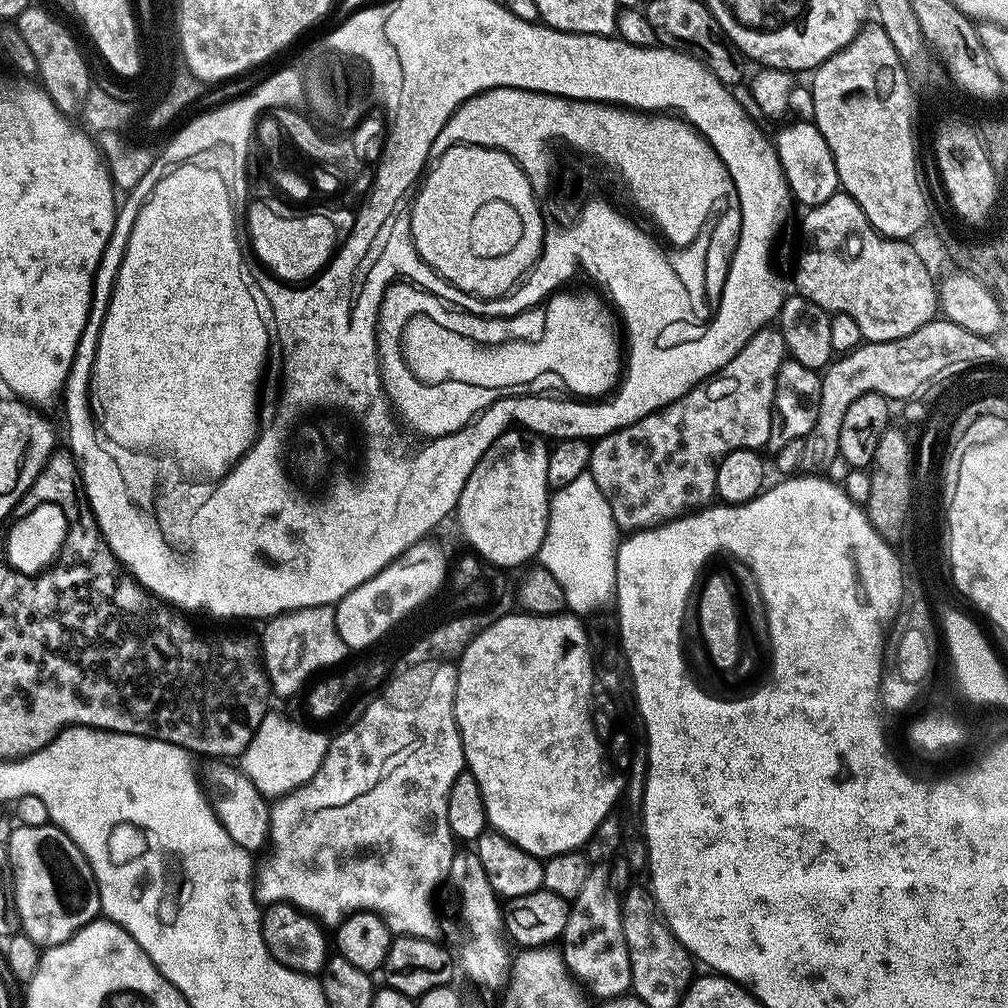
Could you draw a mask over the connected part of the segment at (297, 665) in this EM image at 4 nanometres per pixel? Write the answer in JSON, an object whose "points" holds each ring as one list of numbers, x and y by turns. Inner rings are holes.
{"points":[[327,604,284,612,281,616,271,617,263,626,262,659,277,697,294,695,304,683,303,688,309,683,308,676,342,663,349,652,346,642,342,642,342,634,338,634,336,609]]}

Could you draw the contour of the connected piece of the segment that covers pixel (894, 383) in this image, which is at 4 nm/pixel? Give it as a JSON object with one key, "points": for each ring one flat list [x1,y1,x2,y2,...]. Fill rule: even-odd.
{"points":[[937,318,918,326,914,334,890,342,864,342,854,351,833,359,823,369,820,377,820,401,818,416,812,431,804,437,799,471,804,474,820,474,840,450,840,423,854,402,863,392,879,392,889,401,918,397,916,388,922,388,924,380,944,373,946,369,965,364,970,370,979,369,997,359,993,341,979,336,954,322]]}

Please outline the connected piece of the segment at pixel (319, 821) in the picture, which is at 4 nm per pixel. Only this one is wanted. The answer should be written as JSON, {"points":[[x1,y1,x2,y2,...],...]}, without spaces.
{"points":[[455,707,451,710,442,712,442,716,428,716,432,718,432,722,422,722,420,716,410,718,410,722,414,724,414,730,408,732,394,732,400,740,406,740,406,744,398,750,380,750,380,770,376,780,358,796,354,796,352,786,344,784,344,774,340,774,340,758,338,758,338,746,344,746,346,752,346,742,372,742,372,738,378,732,386,732,390,728,386,726,368,726,370,718,362,718,357,715,354,720,353,728,333,735,328,745,328,753,322,762,322,766,318,770,318,774,314,774,314,778,310,778,310,782,306,782,302,786,298,786,293,792,287,792,285,796,279,797,271,805,268,813,268,835,272,846,272,853,268,856,268,861,264,865,259,865,258,875,254,880,254,891,257,901,269,904,291,904,294,908,308,913,309,916,317,918,319,923,325,929,332,930,342,923,348,916,352,916,356,912,374,912,388,923,389,930,396,936,416,936,419,940,436,940,440,932,440,920,436,917,436,908,432,905,432,895,443,885,448,879,448,871,452,865,452,856,458,850,457,841,454,839,450,830,450,822,446,818,446,806,448,805,448,795,450,794,450,786,454,786,454,778,458,778,460,772,465,771,464,747,460,741,460,731,456,725]]}

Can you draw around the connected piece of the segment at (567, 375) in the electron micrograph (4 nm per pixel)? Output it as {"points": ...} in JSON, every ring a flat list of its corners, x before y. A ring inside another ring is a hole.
{"points":[[566,291,548,296,543,305,548,319,548,336,532,348,532,360,528,360,528,364,532,364,532,372,552,368,559,383,563,387,565,384,573,397,607,397,622,376,622,328,617,313,609,307,603,295]]}

